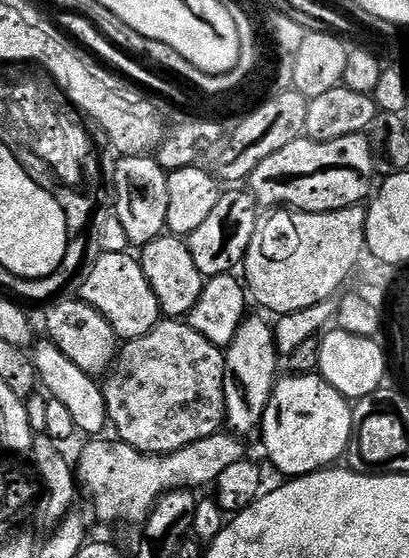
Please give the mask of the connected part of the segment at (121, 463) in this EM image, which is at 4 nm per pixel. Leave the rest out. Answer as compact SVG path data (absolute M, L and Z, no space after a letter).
M220 432L205 440L197 440L197 444L189 444L172 454L142 454L118 440L99 441L103 440L84 441L87 443L79 454L77 478L83 486L87 485L91 493L91 506L103 522L124 518L127 522L142 524L163 494L195 486L210 487L217 476L229 468L229 464L237 464L245 458L244 439L230 432Z

